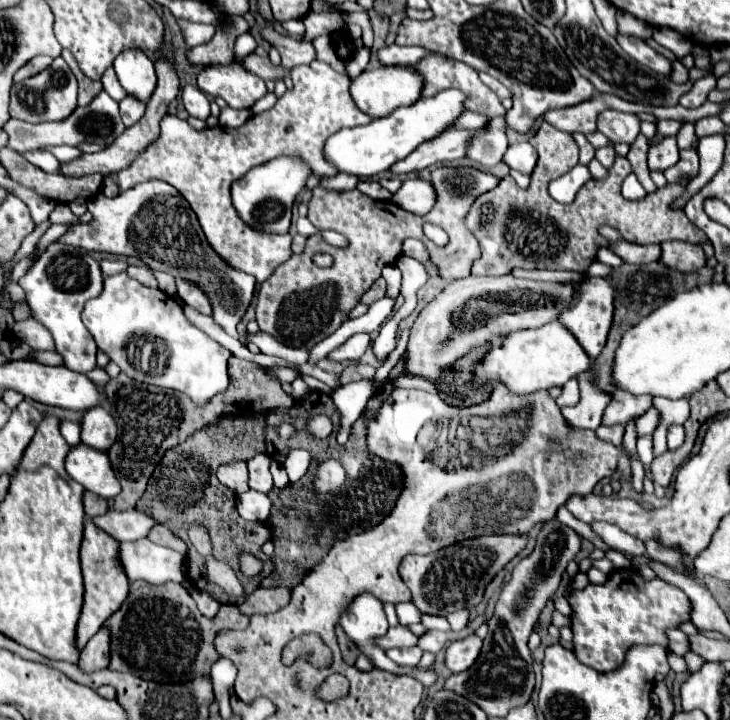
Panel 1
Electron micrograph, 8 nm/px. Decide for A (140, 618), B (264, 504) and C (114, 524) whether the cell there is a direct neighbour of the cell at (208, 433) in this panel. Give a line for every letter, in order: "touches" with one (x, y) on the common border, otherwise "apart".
A: touches (232, 603)
B: touches (242, 516)
C: touches (148, 513)

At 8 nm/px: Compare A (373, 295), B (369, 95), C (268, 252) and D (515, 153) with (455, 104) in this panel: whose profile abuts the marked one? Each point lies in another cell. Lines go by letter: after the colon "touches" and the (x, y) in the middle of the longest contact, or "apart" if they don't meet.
A: apart
B: touches (397, 107)
C: touches (333, 134)
D: apart

